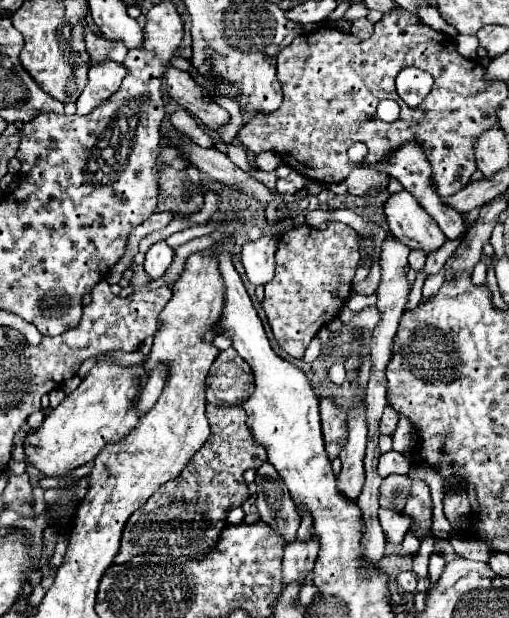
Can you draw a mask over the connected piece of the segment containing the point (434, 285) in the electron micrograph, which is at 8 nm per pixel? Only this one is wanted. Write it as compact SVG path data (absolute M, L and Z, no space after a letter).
M444 269L438 271L438 273L434 273L434 275L428 275L428 279L424 283L424 291L422 291L424 297L422 299L428 299L430 295L434 295L440 289L442 283L444 283Z

